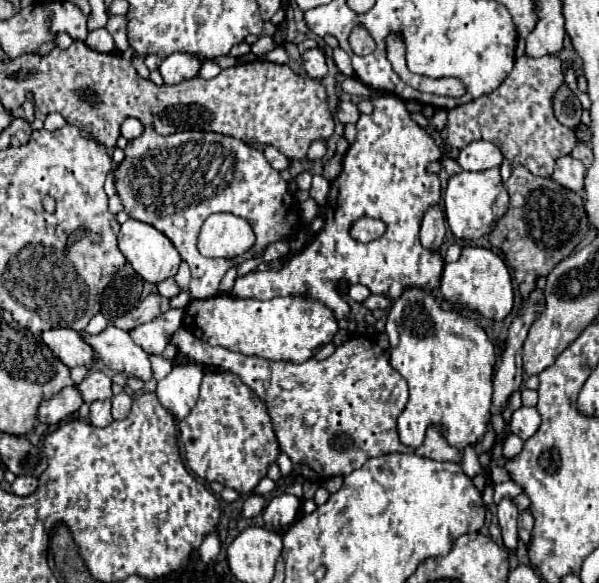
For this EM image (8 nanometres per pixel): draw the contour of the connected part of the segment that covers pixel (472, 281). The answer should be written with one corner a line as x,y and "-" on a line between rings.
463,246
459,260
445,264
439,290
445,296
445,300
467,304
473,312
491,320
505,320
513,310
511,274
505,262
489,248

